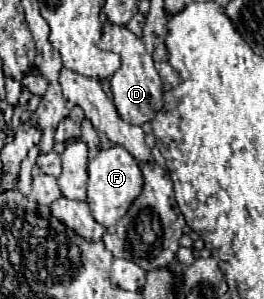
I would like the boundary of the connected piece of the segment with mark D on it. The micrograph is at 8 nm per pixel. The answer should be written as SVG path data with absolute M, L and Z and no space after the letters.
M105 23L103 35L99 41L99 49L113 51L121 55L121 67L119 71L111 77L111 93L115 107L123 121L133 123L133 125L143 125L155 117L155 113L163 107L163 89L161 89L161 77L157 69L153 67L151 55L145 51L143 41L131 33L125 25L115 25L115 23Z

